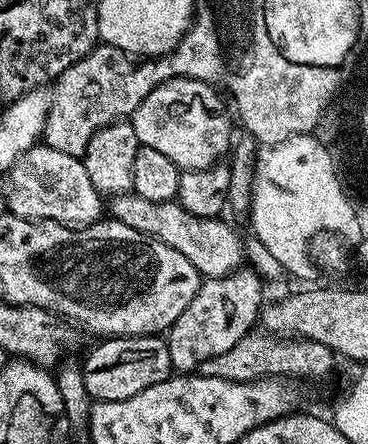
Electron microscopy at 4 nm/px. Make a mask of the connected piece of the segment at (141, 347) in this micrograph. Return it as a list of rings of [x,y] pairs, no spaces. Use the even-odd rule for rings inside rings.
[[[136,335],[134,337],[107,337],[87,355],[87,360],[81,363],[85,377],[85,389],[89,389],[92,400],[104,403],[105,401],[121,401],[149,389],[149,385],[157,385],[161,381],[171,378],[173,368],[169,357],[169,345],[166,338],[159,335]]]

